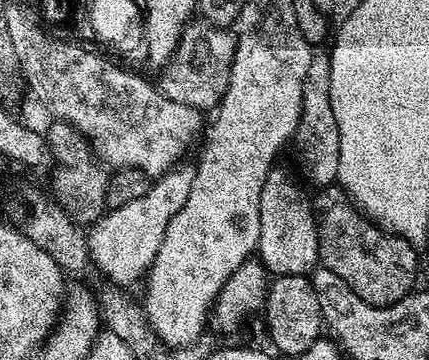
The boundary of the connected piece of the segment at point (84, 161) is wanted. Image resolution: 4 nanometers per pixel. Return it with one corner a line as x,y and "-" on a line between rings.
57,119
52,123
54,125
50,127
49,133
47,132
47,144
55,165
57,161
57,170
53,173
54,194
52,193
52,196
56,198
61,208
64,209
74,221
85,227
92,226
105,216
107,206
110,204
110,202
108,203
109,199
111,201
111,189
107,184
107,177
105,181
105,172
107,172
106,166
102,164
98,156
94,153
89,138
85,137
80,130
76,129
70,121

